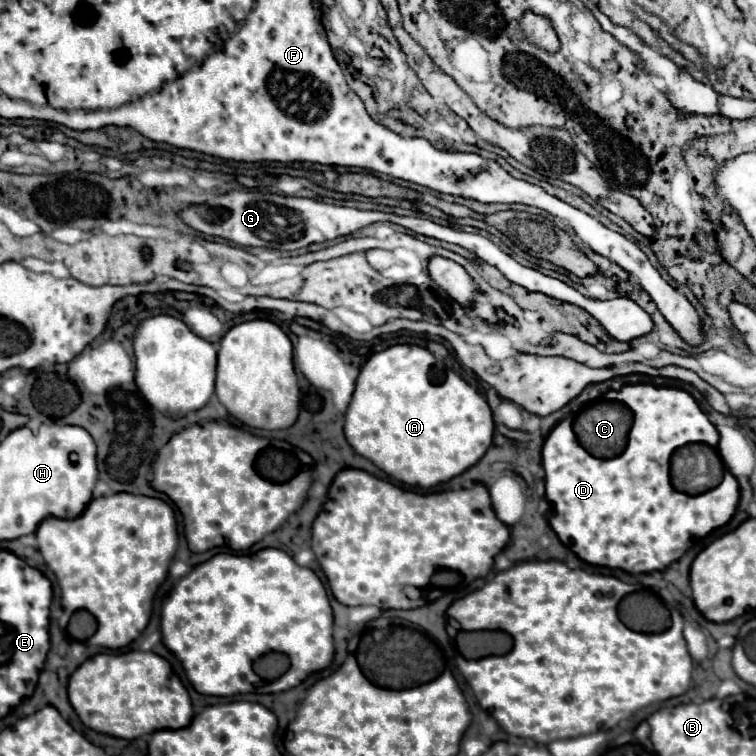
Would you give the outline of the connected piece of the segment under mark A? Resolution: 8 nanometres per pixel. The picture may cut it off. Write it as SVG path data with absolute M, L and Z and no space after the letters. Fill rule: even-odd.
M397 344L373 354L357 378L353 400L345 412L345 438L353 450L369 458L395 480L431 488L459 476L479 462L493 440L493 415L487 400L459 374L445 368L427 348Z

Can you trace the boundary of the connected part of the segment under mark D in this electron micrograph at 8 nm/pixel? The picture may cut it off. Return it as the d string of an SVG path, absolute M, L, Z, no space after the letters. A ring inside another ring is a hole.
M651 384L625 386L617 392L607 392L609 400L623 402L631 408L635 420L629 432L627 448L609 460L591 456L573 436L571 418L561 420L549 434L543 446L543 468L545 468L545 486L549 502L549 524L557 532L559 540L571 548L581 560L607 568L621 568L631 574L665 570L669 564L679 560L697 538L707 536L711 530L725 526L737 510L739 504L739 484L737 480L723 480L717 488L707 490L697 496L679 492L671 484L669 460L675 448L689 442L705 442L717 446L719 432L701 412L691 394L679 388L657 388Z

